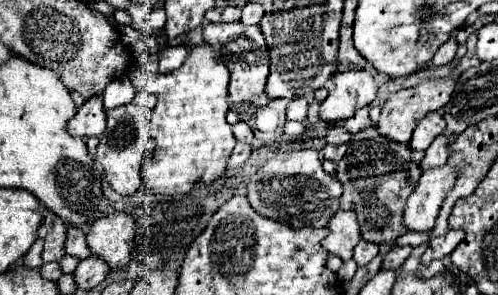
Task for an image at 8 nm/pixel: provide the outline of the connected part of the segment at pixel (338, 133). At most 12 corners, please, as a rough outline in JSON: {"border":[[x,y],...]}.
{"border":[[334,127],[326,141],[332,145],[350,143],[350,133],[344,127]]}

